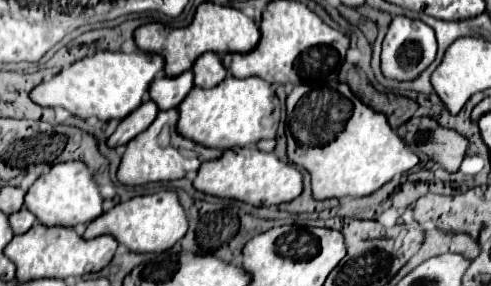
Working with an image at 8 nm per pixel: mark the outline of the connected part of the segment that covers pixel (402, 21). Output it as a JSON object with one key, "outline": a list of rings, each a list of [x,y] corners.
{"outline":[[[395,16],[389,32],[383,40],[381,52],[381,70],[387,78],[393,80],[415,80],[437,56],[437,38],[433,28],[425,26],[421,20],[411,20],[407,16]]]}

